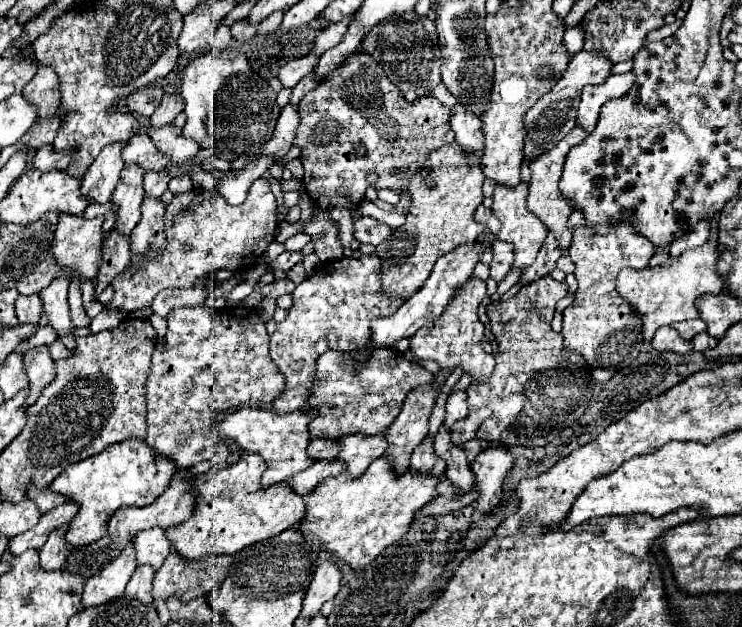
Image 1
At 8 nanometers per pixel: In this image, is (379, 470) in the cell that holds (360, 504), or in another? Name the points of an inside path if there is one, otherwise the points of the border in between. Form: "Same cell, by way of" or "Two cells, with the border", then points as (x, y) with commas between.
Same cell, by way of (378, 489)

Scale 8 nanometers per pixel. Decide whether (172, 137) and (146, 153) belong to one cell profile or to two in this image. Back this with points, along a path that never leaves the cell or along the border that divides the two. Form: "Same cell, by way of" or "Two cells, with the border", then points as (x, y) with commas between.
Two cells, with the border (147, 133), (152, 139), (154, 146), (158, 149), (158, 152), (170, 157), (171, 164)

